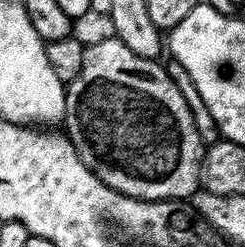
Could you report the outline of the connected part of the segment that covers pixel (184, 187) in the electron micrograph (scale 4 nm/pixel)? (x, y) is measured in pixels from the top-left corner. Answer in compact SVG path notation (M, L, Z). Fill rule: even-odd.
M108 35L104 41L95 41L92 45L88 44L83 51L81 71L77 71L75 78L66 82L65 85L67 94L65 95L65 111L63 112L62 124L67 125L67 129L65 128L66 136L71 138L73 147L79 153L79 158L85 163L85 167L93 170L110 189L116 189L125 195L136 197L142 201L191 199L201 189L205 142L203 142L197 131L197 123L193 123L193 111L189 111L189 103L185 103L185 95L181 95L181 91L177 91L177 83L173 83L173 79L167 74L166 68L162 64L158 65L159 63L156 58L142 57L133 51L129 51L129 47L125 47L125 43L121 43L121 39L114 35Z

